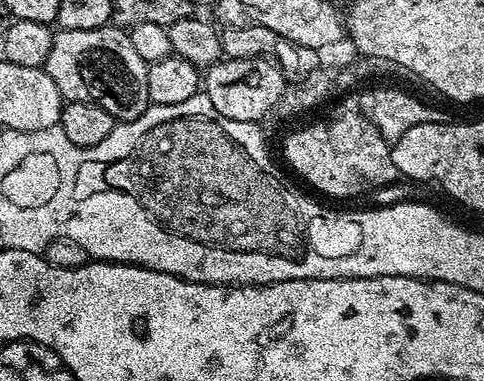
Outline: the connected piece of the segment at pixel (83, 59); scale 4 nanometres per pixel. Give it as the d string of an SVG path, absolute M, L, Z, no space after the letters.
M113 24L91 30L59 29L52 40L52 52L48 52L44 69L48 76L52 76L56 88L60 88L67 103L86 102L88 105L99 106L106 109L118 122L131 122L144 116L144 112L152 104L148 96L150 67L144 60L140 60L136 48L132 48L129 33Z

